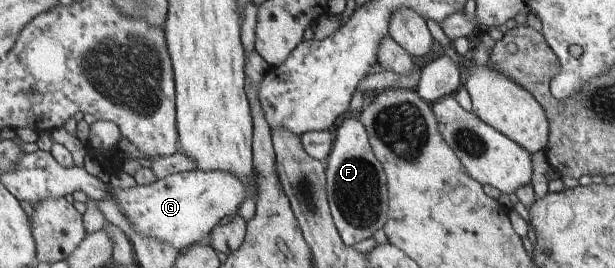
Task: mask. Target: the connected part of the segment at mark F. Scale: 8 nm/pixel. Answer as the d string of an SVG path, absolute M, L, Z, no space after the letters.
M346 118L334 130L335 140L328 156L327 199L336 227L347 246L372 236L384 228L389 220L390 194L387 188L387 174L383 164L376 158L370 144L367 128L356 118Z

